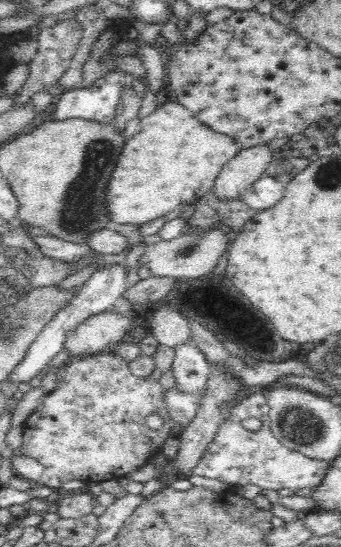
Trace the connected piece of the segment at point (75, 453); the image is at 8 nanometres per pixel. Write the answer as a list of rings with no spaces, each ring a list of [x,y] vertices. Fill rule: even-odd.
[[[106,351],[98,354],[92,354],[90,356],[84,356],[78,359],[72,359],[72,363],[69,365],[64,365],[66,374],[61,378],[61,381],[58,381],[56,387],[47,394],[46,398],[43,401],[43,404],[37,408],[30,416],[27,418],[26,422],[23,424],[23,445],[20,447],[21,455],[23,457],[33,458],[37,460],[43,467],[44,472],[42,478],[39,482],[41,485],[47,486],[51,489],[57,489],[62,487],[62,485],[71,480],[80,480],[86,484],[90,483],[101,483],[103,481],[113,480],[120,477],[126,477],[130,473],[137,471],[140,467],[143,467],[150,459],[155,457],[159,452],[162,451],[163,446],[168,439],[168,437],[179,438],[184,432],[184,427],[177,422],[174,422],[172,417],[168,414],[168,409],[166,406],[166,392],[163,391],[163,386],[159,383],[158,380],[153,379],[152,377],[139,378],[131,373],[129,369],[129,362],[123,358],[115,355],[115,353]],[[151,415],[159,415],[164,419],[163,427],[158,431],[153,431],[146,424],[146,418]]]

